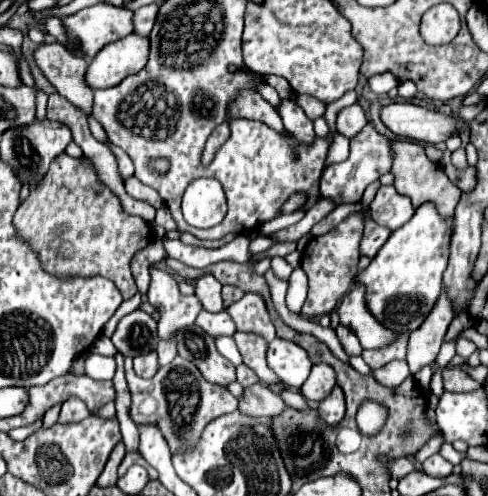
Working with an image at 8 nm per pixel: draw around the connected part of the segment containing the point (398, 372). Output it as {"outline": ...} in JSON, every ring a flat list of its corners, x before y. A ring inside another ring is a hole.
{"outline":[[390,361,388,365,374,371,374,379,386,387,398,387,406,377,410,377,406,361]]}

